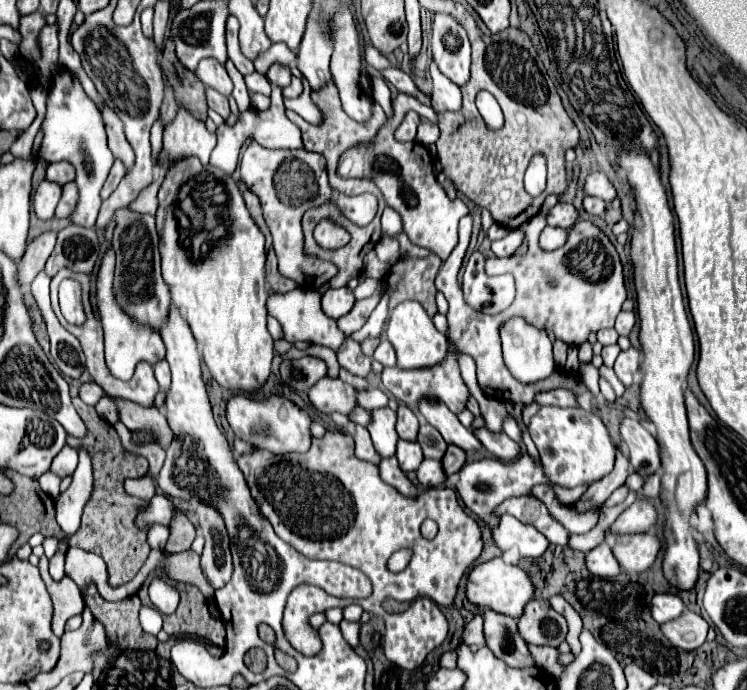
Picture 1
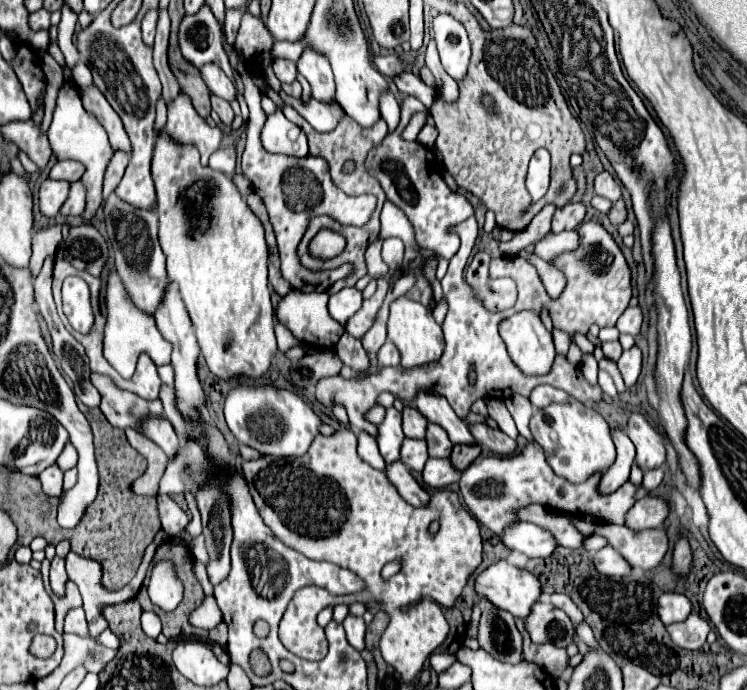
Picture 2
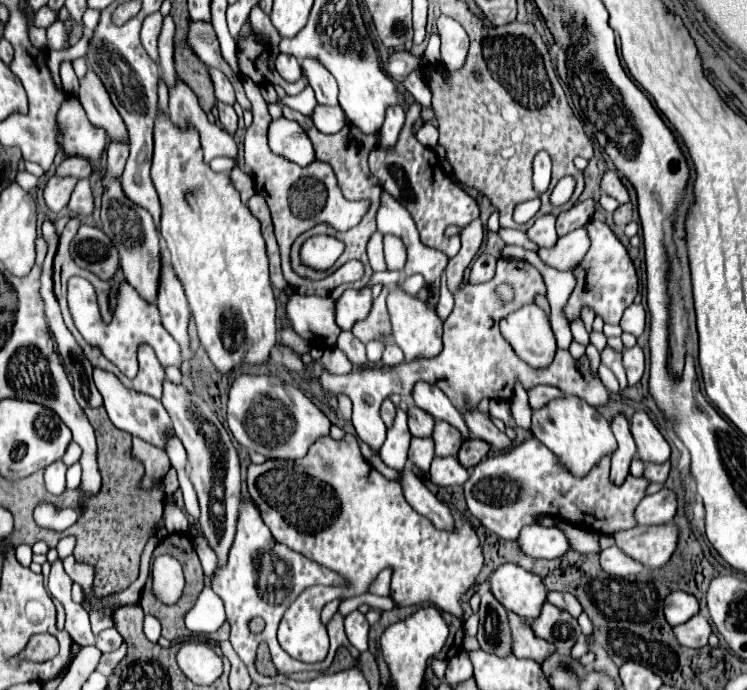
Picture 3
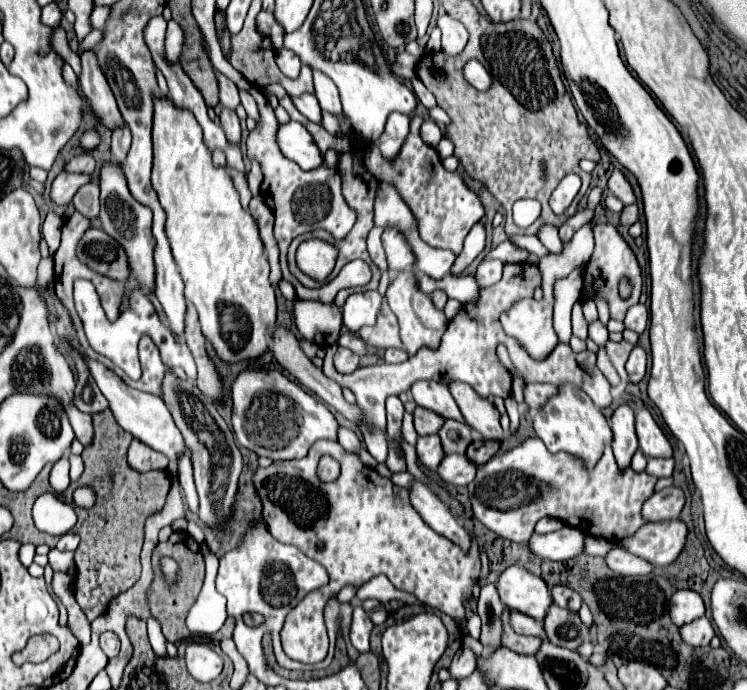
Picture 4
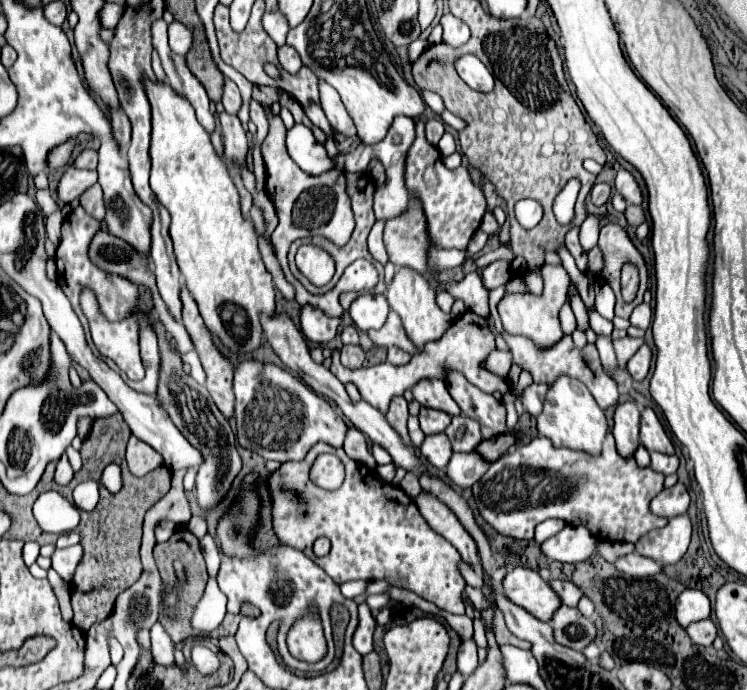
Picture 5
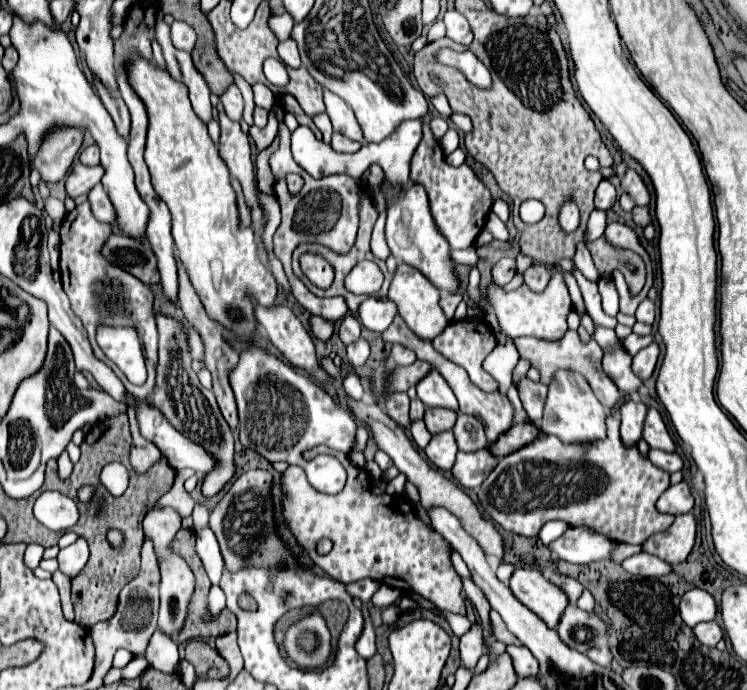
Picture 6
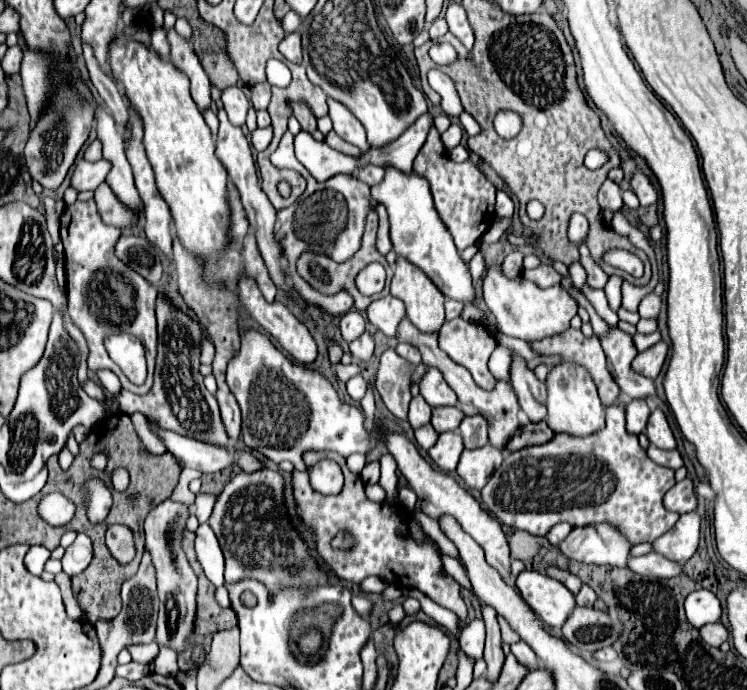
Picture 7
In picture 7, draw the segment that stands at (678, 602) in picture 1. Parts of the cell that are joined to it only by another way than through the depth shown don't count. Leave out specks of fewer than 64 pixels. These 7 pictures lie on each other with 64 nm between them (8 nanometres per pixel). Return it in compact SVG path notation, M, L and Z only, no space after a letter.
M696 590L692 592L686 602L686 618L692 626L702 628L704 624L718 622L722 618L722 604L710 590Z

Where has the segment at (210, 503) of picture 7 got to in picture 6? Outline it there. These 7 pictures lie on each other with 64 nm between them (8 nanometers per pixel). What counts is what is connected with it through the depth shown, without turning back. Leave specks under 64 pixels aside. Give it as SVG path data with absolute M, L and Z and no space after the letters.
M198 502L194 506L194 512L192 512L192 518L194 518L194 530L200 530L208 524L208 516L210 516L210 510L204 502Z

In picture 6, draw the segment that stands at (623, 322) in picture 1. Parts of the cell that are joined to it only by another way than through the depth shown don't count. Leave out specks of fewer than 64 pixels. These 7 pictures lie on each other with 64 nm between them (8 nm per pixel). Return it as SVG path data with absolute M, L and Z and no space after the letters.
M646 298L646 300L638 306L638 310L636 310L636 320L638 320L638 322L652 324L654 318L656 318L656 304L654 304L650 298Z

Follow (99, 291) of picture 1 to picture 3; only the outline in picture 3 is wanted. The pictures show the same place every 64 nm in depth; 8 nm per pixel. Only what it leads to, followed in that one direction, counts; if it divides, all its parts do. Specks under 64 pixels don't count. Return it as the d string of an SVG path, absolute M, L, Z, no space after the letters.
M122 284L120 292L118 292L118 306L114 310L114 318L112 322L106 326L102 340L94 340L94 344L102 350L102 354L120 368L122 374L126 374L128 378L134 378L136 372L136 350L140 346L140 342L148 342L160 364L166 366L180 366L182 364L182 350L176 344L176 340L168 334L168 330L164 330L162 322L160 322L160 314L156 304L146 302L130 284Z

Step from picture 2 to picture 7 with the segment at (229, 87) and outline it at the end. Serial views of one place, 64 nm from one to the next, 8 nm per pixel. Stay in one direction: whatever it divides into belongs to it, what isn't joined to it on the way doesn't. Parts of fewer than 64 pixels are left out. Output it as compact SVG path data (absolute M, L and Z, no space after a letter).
M230 86L226 90L222 90L222 102L224 102L224 110L228 112L228 118L234 126L244 126L246 124L246 114L248 114L248 100L244 96L244 92L236 86Z

